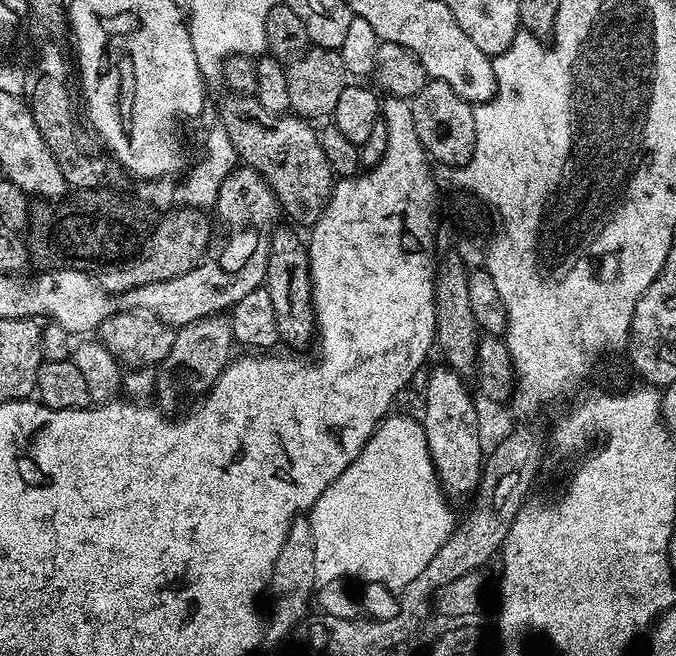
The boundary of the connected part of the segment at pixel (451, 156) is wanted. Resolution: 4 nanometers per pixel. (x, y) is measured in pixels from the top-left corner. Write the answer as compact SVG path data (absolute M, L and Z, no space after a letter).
M429 79L428 83L422 86L422 90L418 90L418 94L411 97L410 103L414 114L414 128L418 130L424 151L437 165L449 164L456 170L472 163L476 145L473 105L454 94L454 89L446 86L446 82L433 79Z

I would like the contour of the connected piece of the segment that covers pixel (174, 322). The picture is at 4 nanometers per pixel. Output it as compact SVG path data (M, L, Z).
M237 166L223 182L214 205L214 212L220 215L222 223L240 228L240 232L234 233L221 246L216 260L205 258L190 271L178 274L174 278L130 289L122 296L125 309L145 308L150 314L162 318L162 322L177 329L190 322L198 322L198 318L227 313L242 298L246 298L250 290L263 285L272 233L277 223L275 220L282 216L280 203L276 200L271 186L256 170Z

